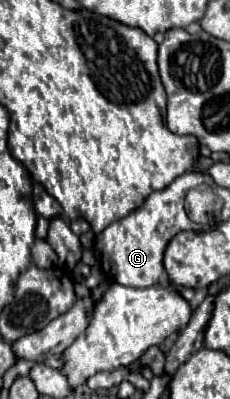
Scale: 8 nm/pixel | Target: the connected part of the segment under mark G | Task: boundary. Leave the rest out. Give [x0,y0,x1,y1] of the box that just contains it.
[102,173,214,287]

